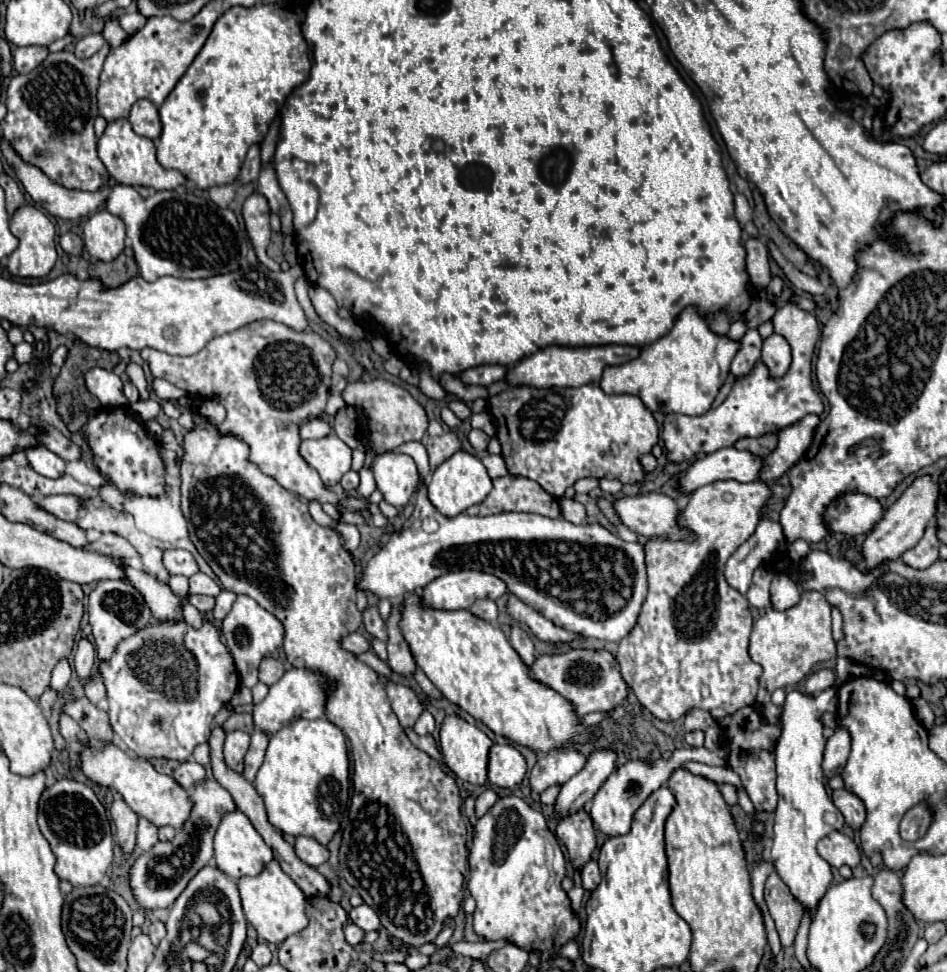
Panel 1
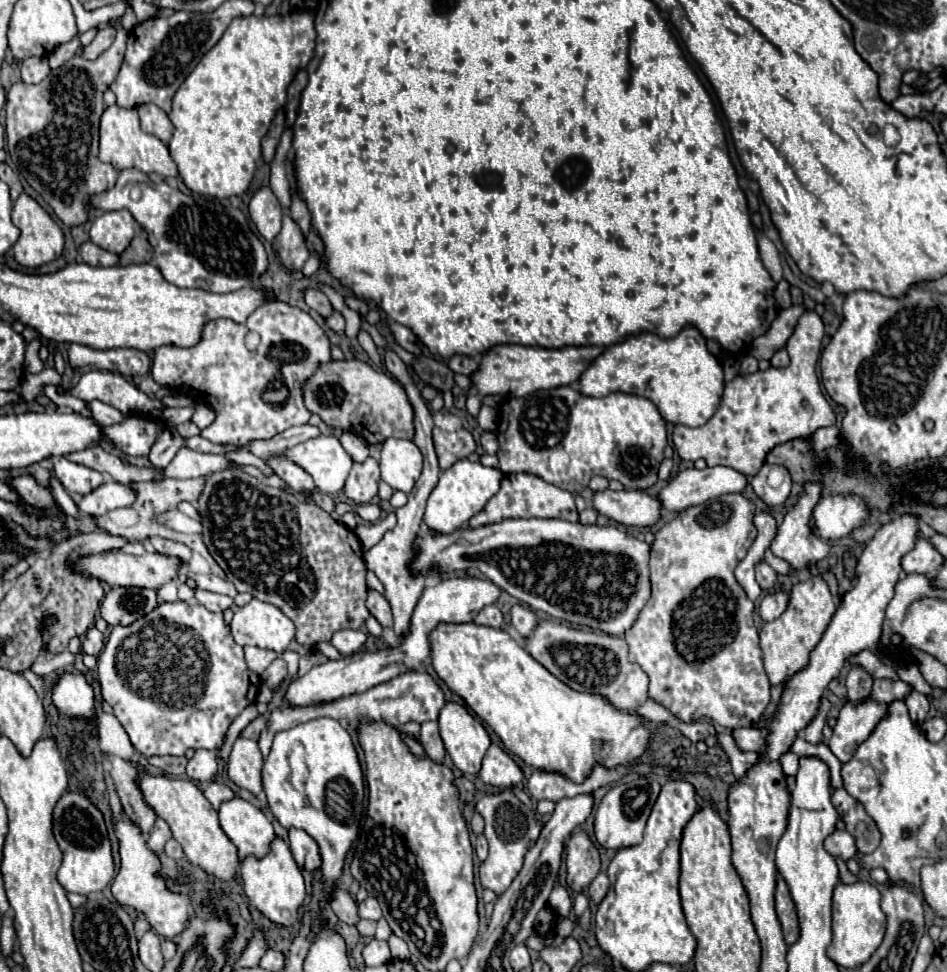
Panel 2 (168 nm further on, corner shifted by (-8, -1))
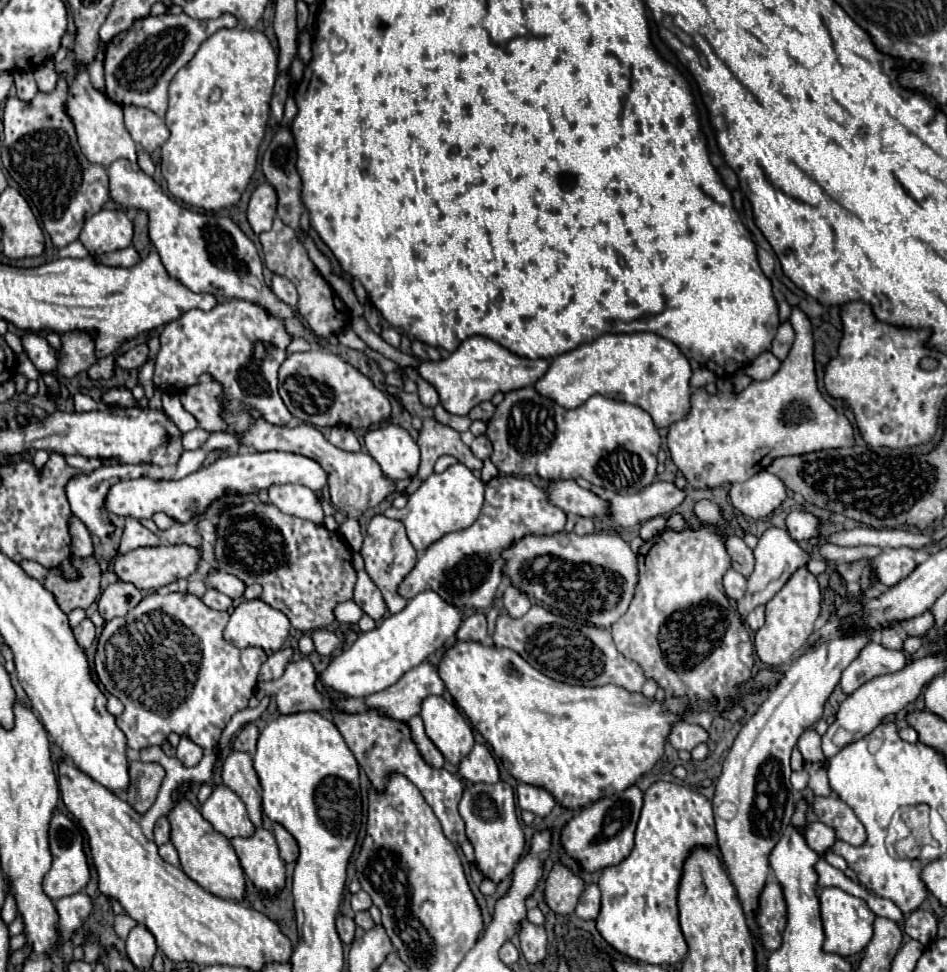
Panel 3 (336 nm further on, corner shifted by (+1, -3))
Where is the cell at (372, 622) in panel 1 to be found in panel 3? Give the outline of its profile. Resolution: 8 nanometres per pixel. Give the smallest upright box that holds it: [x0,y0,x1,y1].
[353,570,387,620]

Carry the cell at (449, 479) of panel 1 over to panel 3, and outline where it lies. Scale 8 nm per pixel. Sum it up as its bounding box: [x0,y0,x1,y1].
[385,464,485,550]

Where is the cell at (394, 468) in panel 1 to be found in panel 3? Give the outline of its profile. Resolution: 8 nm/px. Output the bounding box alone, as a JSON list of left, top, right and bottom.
[365,422,419,480]

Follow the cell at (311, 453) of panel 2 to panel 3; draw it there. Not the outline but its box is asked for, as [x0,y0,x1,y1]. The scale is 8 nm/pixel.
[105,450,327,522]

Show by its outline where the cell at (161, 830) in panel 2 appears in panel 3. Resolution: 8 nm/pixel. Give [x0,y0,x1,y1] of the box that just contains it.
[155,816,171,846]

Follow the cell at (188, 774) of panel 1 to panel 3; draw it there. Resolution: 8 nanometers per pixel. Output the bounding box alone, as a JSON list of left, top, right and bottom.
[175,736,203,766]

